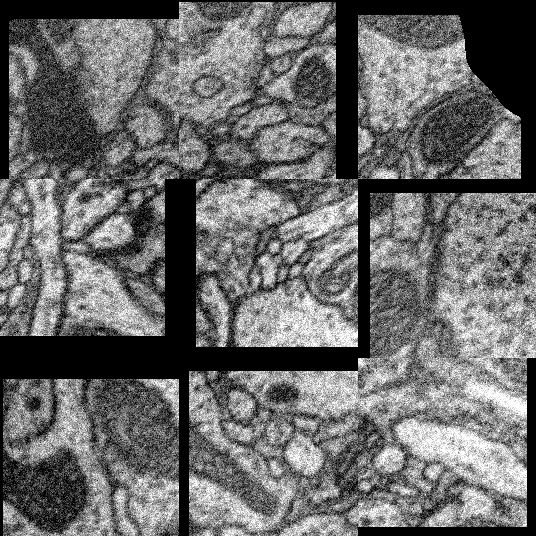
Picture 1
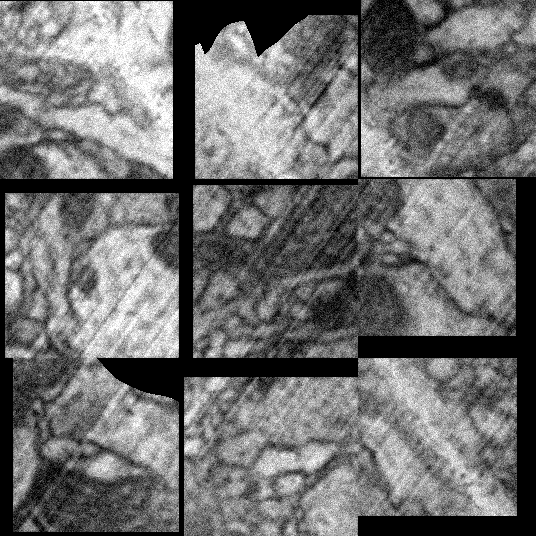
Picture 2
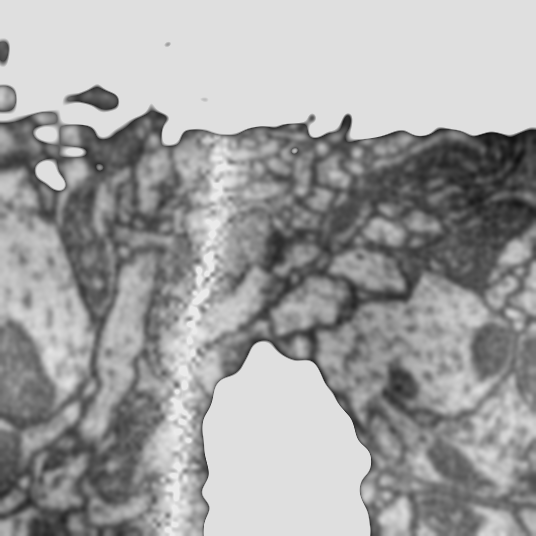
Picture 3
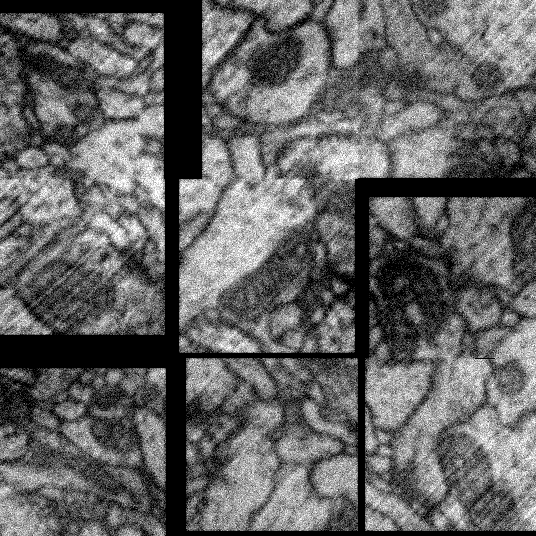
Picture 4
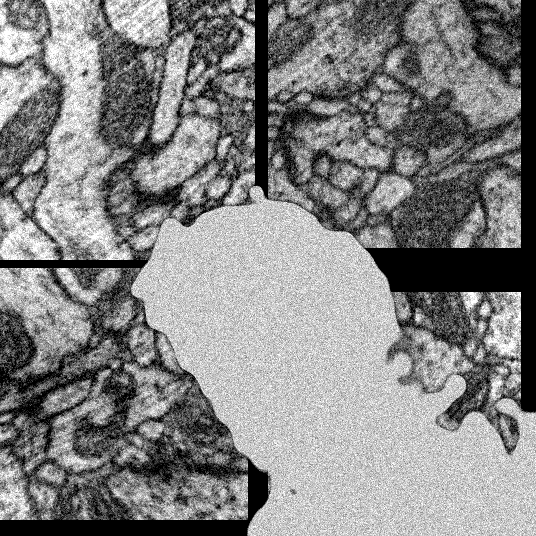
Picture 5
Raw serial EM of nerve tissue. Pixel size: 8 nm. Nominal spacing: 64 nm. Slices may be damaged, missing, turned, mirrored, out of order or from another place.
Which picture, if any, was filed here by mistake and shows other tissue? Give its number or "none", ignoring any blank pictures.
1

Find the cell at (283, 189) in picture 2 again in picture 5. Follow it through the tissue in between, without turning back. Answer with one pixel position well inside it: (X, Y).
(407, 163)

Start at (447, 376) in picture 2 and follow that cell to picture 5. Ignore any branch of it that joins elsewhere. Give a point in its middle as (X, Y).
(218, 190)

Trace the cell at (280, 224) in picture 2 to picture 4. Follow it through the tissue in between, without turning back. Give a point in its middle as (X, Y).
(17, 535)

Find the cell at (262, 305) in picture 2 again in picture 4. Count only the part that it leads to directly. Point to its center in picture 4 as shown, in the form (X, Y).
(294, 339)

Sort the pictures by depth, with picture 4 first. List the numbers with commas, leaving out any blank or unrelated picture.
4, 5, 3, 2

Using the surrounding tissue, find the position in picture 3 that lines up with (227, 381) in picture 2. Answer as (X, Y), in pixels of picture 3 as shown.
(279, 142)

